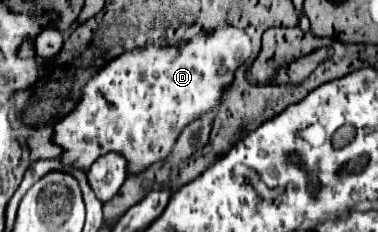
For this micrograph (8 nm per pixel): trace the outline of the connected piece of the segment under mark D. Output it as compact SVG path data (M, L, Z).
M218 25L212 31L204 31L190 41L182 41L182 51L216 51L216 53L150 53L146 49L134 49L118 55L108 61L96 77L92 77L92 85L88 83L82 89L82 99L74 111L70 111L62 121L58 121L52 129L52 143L62 149L60 161L66 165L74 165L82 171L90 169L98 157L116 151L126 159L126 171L132 175L142 173L152 163L162 161L170 155L178 135L182 129L194 119L212 113L218 109L226 87L232 85L236 69L252 55L250 37L232 25Z

